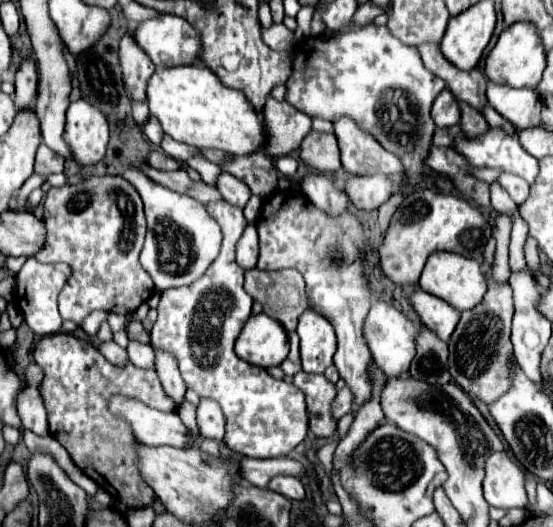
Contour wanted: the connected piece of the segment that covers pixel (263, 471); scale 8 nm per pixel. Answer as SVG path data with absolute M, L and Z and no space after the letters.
M241 458L239 474L243 480L257 488L265 488L269 480L277 474L303 476L303 466L291 458L273 458L273 460L257 460L257 458Z

